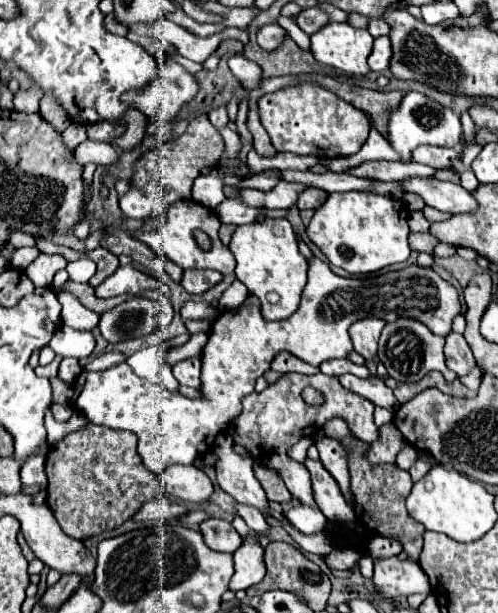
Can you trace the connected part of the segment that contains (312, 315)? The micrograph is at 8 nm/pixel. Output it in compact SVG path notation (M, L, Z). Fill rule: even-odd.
M312 258L302 302L290 318L266 322L260 312L260 300L250 294L242 306L224 310L214 320L208 344L200 356L200 398L172 394L162 384L136 376L126 362L120 362L102 372L84 370L72 384L74 396L70 406L92 424L136 434L144 468L160 476L172 464L192 464L200 452L200 444L214 444L218 434L232 426L242 410L242 398L254 392L258 376L270 368L278 352L290 352L312 366L320 366L328 358L346 358L346 354L352 352L348 328L356 320L382 318L394 322L402 318L402 314L420 320L434 334L446 336L452 330L454 316L460 314L458 292L432 268L420 268L416 264L370 278L342 278L322 260Z

